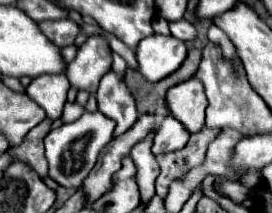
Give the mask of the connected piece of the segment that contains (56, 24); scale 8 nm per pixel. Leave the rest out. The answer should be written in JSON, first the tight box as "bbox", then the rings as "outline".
{"bbox":[39,18,81,48],"outline":[[[65,18],[65,20],[45,20],[45,22],[39,22],[39,28],[59,48],[71,46],[75,42],[77,34],[81,32],[81,28],[69,18]]]}

